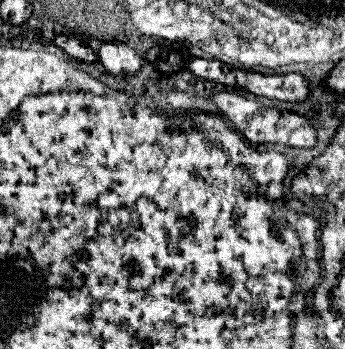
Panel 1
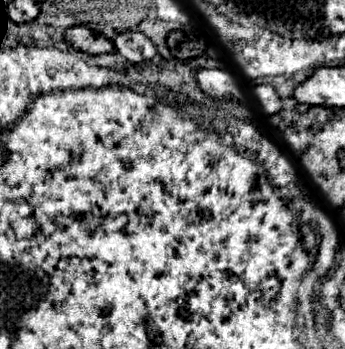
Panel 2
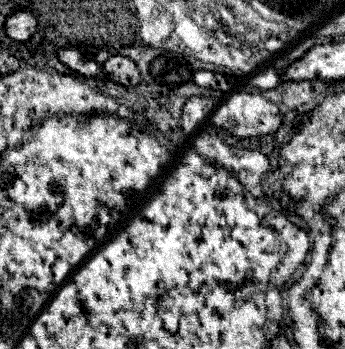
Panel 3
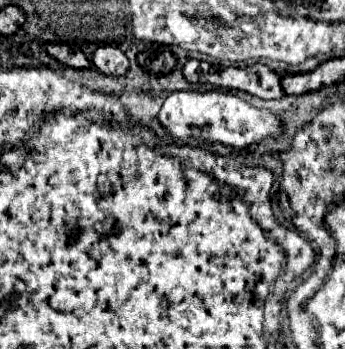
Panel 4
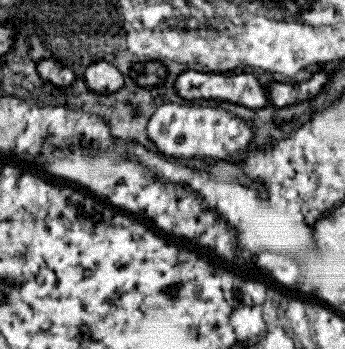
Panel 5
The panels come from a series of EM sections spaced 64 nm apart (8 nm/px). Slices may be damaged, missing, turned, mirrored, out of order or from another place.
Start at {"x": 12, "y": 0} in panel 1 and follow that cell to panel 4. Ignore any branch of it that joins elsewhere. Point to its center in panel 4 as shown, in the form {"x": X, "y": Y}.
{"x": 11, "y": 19}

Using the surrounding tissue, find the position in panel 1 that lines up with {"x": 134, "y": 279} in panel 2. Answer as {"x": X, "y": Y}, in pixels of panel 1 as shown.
{"x": 122, "y": 287}

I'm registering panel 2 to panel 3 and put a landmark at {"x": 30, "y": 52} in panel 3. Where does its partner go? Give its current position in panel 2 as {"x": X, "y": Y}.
{"x": 31, "y": 38}

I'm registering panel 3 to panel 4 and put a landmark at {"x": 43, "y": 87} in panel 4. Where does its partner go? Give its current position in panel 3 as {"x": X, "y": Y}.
{"x": 52, "y": 96}

